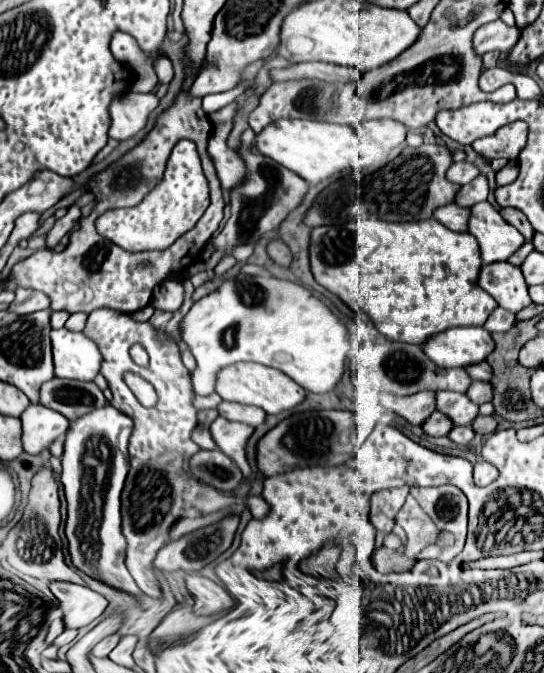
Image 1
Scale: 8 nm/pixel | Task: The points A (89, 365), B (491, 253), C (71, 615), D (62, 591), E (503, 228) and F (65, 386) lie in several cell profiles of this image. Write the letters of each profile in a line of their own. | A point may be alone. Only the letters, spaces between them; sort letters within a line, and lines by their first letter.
A
B E
C D
F

